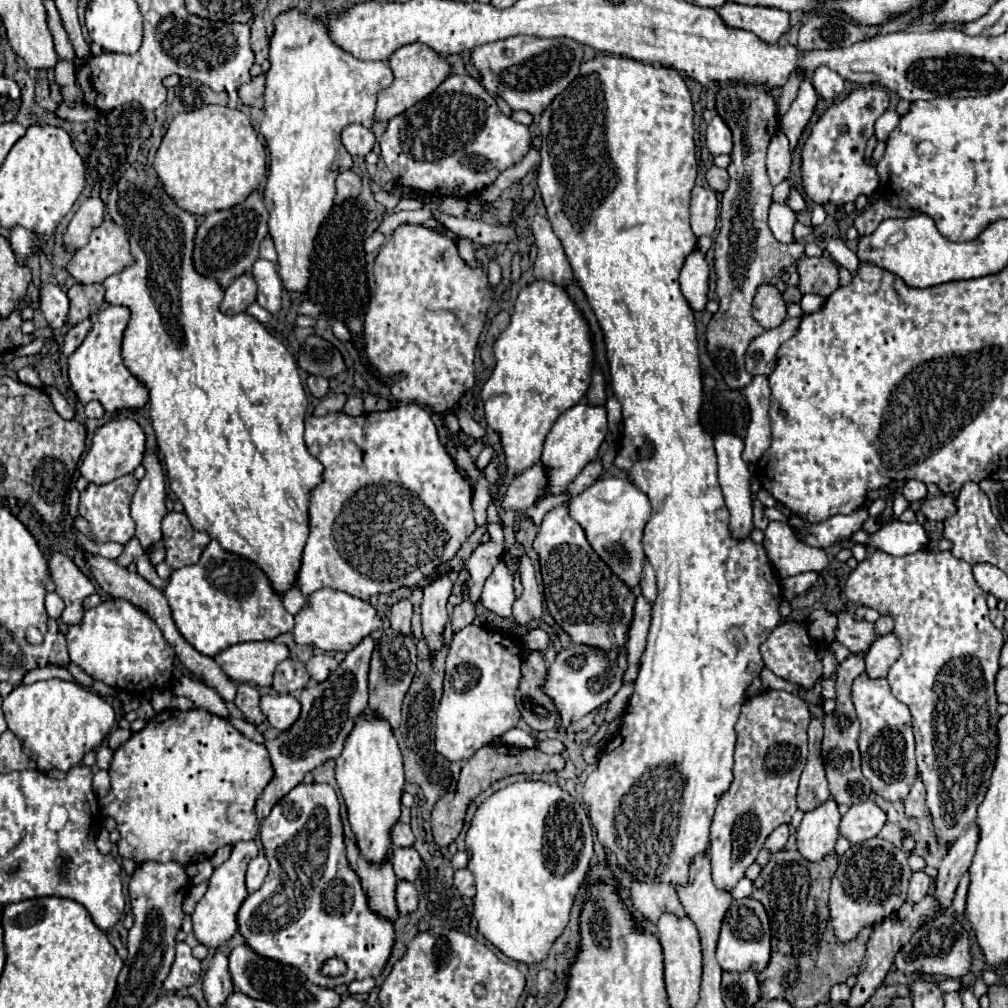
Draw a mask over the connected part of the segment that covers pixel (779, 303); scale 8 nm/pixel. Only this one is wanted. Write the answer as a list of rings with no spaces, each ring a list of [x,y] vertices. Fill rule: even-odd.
[[[770,284],[760,286],[760,290],[754,298],[752,316],[760,322],[760,326],[764,330],[772,330],[772,328],[776,328],[784,322],[786,304],[784,304],[780,292],[774,286],[770,286]]]

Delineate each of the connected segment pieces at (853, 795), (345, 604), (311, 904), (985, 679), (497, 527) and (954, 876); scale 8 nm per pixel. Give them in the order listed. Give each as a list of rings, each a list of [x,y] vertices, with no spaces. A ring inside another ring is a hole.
[[[848,656],[836,670],[836,710],[826,714],[824,718],[824,738],[822,738],[822,760],[826,766],[826,778],[830,786],[830,794],[838,804],[858,804],[868,798],[872,792],[870,782],[864,778],[860,770],[860,752],[858,752],[858,734],[860,724],[850,700],[850,686],[856,676],[864,672],[864,658],[862,656]]]
[[[324,588],[310,594],[306,606],[294,616],[292,634],[296,644],[300,646],[314,646],[324,652],[350,652],[362,638],[366,638],[380,626],[382,622],[368,602],[338,590]]]
[[[300,784],[290,794],[286,794],[260,824],[260,840],[264,854],[270,862],[270,872],[260,890],[250,894],[238,910],[238,932],[244,936],[248,948],[262,956],[276,960],[280,964],[294,966],[312,984],[320,988],[334,990],[336,986],[350,984],[368,976],[380,976],[392,954],[396,932],[392,920],[382,918],[368,906],[368,896],[360,884],[358,874],[350,868],[346,860],[344,830],[340,822],[340,806],[336,792],[328,784]],[[328,958],[342,958],[348,966],[344,976],[326,978],[320,976],[320,966]]]
[[[876,550],[870,558],[860,562],[846,580],[846,596],[856,604],[870,606],[880,614],[892,614],[896,618],[894,634],[900,638],[902,656],[890,668],[886,680],[892,694],[900,702],[908,704],[912,712],[916,760],[926,786],[926,808],[932,816],[940,844],[954,842],[962,828],[974,822],[976,808],[984,800],[996,760],[996,722],[1000,716],[996,712],[998,700],[994,678],[1000,668],[998,660],[1004,638],[988,618],[986,592],[976,584],[972,566],[954,558],[950,552],[920,550],[916,554],[896,558]]]
[[[493,498],[488,506],[488,532],[490,532],[490,542],[478,546],[470,560],[466,562],[466,568],[470,572],[470,589],[468,598],[471,602],[477,602],[482,594],[482,586],[486,578],[492,574],[494,566],[500,562],[504,554],[504,536],[502,536],[502,524],[496,509],[497,498]]]
[[[974,824],[974,826],[970,826],[970,830],[964,836],[960,836],[952,844],[946,858],[942,860],[942,866],[940,866],[938,878],[936,878],[936,886],[934,886],[936,906],[940,910],[948,910],[952,906],[952,898],[958,888],[958,882],[960,882],[962,874],[970,868],[972,856],[976,852],[976,842],[978,842],[978,830]]]

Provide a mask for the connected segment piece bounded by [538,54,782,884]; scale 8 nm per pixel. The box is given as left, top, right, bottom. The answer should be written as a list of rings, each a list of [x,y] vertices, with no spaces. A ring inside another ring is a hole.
[[[598,56],[590,62],[580,66],[580,74],[576,80],[558,94],[552,104],[544,110],[540,118],[540,168],[538,168],[538,188],[542,200],[546,204],[548,220],[554,228],[554,234],[560,238],[568,262],[574,270],[574,278],[582,292],[586,294],[594,316],[604,332],[606,342],[606,358],[610,364],[612,376],[612,390],[622,404],[622,418],[624,418],[624,432],[622,432],[622,446],[614,458],[614,466],[628,474],[628,480],[640,488],[652,504],[652,516],[644,526],[644,554],[656,570],[656,586],[658,598],[652,606],[652,626],[648,632],[646,650],[640,658],[640,674],[634,684],[634,694],[628,700],[626,712],[622,716],[622,728],[618,734],[602,748],[600,760],[596,770],[588,776],[584,784],[584,802],[588,806],[590,822],[598,832],[600,844],[614,854],[618,866],[634,876],[638,882],[670,882],[670,884],[684,884],[688,880],[688,868],[692,858],[708,848],[710,824],[714,816],[714,808],[720,796],[728,790],[732,782],[732,766],[734,766],[734,746],[736,746],[736,722],[740,716],[740,706],[746,698],[746,690],[752,680],[762,672],[764,662],[760,656],[760,646],[768,638],[768,634],[780,624],[780,580],[768,560],[768,554],[762,544],[752,542],[752,538],[734,538],[730,532],[730,512],[724,504],[724,496],[718,484],[716,472],[716,454],[712,446],[712,436],[700,422],[702,410],[702,370],[698,360],[698,346],[696,346],[696,326],[694,326],[694,312],[690,310],[686,298],[678,286],[678,274],[684,264],[684,258],[696,248],[696,236],[690,230],[690,192],[696,180],[696,152],[694,152],[694,110],[686,82],[678,76],[672,68],[662,68],[654,64],[644,64],[630,58],[616,58],[616,56]],[[644,446],[652,446],[652,454],[640,458],[640,450]]]

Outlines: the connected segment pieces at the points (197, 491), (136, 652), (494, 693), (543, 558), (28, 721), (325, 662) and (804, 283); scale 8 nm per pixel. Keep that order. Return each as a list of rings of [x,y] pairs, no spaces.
[[[136,162],[130,164],[130,168],[122,174],[118,184],[110,190],[108,200],[106,200],[106,216],[118,224],[130,242],[130,254],[134,258],[134,264],[126,266],[122,272],[112,274],[104,280],[106,288],[106,302],[116,304],[116,306],[126,306],[132,312],[132,318],[126,326],[124,340],[122,340],[122,358],[126,368],[132,372],[132,376],[148,388],[150,394],[150,418],[156,434],[156,442],[166,466],[166,478],[168,478],[168,488],[170,492],[184,504],[184,514],[188,516],[192,528],[206,532],[210,538],[218,540],[220,546],[228,552],[240,554],[252,562],[256,562],[268,578],[272,578],[272,586],[276,586],[278,594],[284,594],[288,588],[294,586],[296,582],[296,572],[300,570],[300,558],[302,558],[302,548],[308,538],[308,498],[310,490],[320,482],[324,466],[310,456],[306,444],[304,444],[304,418],[306,418],[306,408],[308,408],[308,398],[302,388],[300,376],[296,362],[292,354],[286,350],[286,346],[274,338],[256,318],[252,318],[246,312],[228,316],[220,312],[220,302],[224,296],[222,286],[218,284],[216,278],[206,278],[194,268],[192,260],[192,250],[194,250],[194,238],[198,230],[198,220],[194,214],[182,210],[164,190],[162,182],[158,180],[156,172],[150,168],[142,168]]]
[[[108,598],[100,606],[86,610],[80,624],[68,626],[66,642],[72,664],[80,666],[94,680],[130,696],[148,696],[172,686],[176,652],[164,640],[156,622],[130,600]]]
[[[478,622],[454,634],[446,656],[444,696],[436,710],[436,752],[446,760],[468,760],[482,746],[516,728],[520,712],[516,712],[514,694],[520,680],[520,648],[500,632],[478,626]]]
[[[558,506],[544,516],[532,546],[540,558],[544,598],[554,622],[562,626],[574,644],[594,646],[602,652],[620,652],[628,642],[636,598],[592,550],[584,530],[570,518],[566,506]]]
[[[50,678],[34,684],[16,686],[2,704],[8,730],[14,732],[24,748],[24,754],[36,762],[38,770],[68,772],[80,764],[84,754],[100,746],[114,724],[114,710],[108,700],[78,684]]]
[[[316,654],[306,662],[306,668],[308,668],[310,676],[318,682],[324,682],[330,676],[330,672],[336,670],[336,666],[338,666],[338,662],[328,654]]]
[[[802,256],[798,260],[798,274],[800,274],[798,290],[802,294],[812,292],[828,298],[838,288],[838,268],[826,256],[818,258]]]

